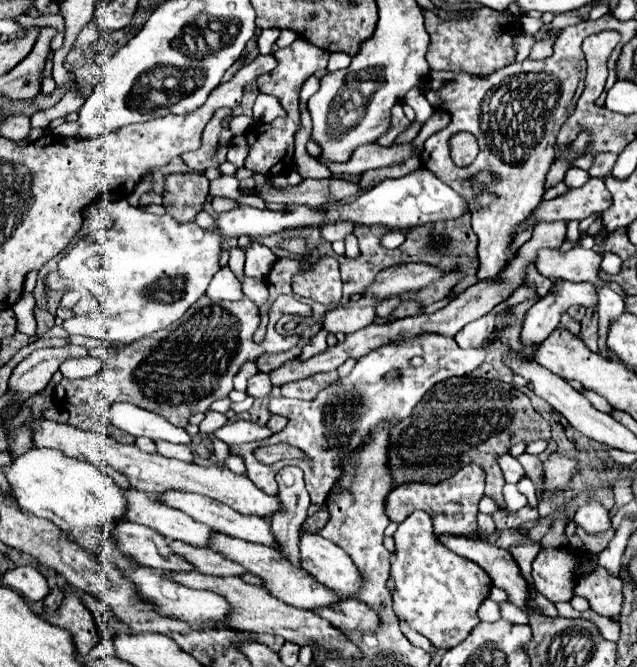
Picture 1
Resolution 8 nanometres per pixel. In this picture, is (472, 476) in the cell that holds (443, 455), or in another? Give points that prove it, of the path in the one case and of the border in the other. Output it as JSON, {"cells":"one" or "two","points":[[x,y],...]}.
{"cells":"two","points":[[392,489],[410,483],[440,484],[454,476],[467,464],[473,463],[478,464],[481,466],[482,471],[485,471],[486,484],[484,496]]}

